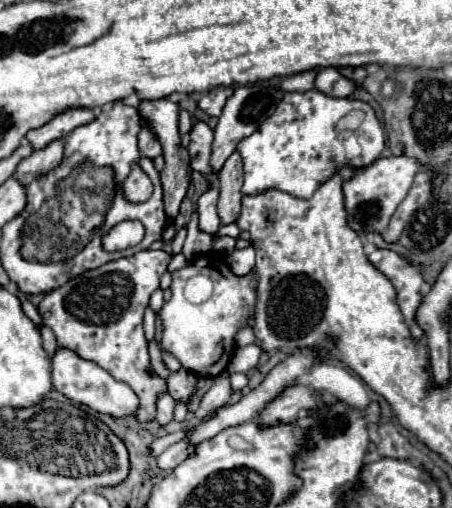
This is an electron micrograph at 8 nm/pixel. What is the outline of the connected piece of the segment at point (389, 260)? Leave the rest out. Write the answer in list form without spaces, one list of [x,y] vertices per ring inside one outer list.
[[[375,248],[369,254],[371,262],[387,274],[387,278],[393,282],[395,292],[397,292],[397,304],[407,320],[407,326],[411,328],[411,334],[415,338],[423,336],[423,330],[419,330],[413,322],[415,310],[419,306],[419,298],[423,296],[423,290],[427,290],[427,284],[423,280],[423,266],[409,262],[405,256],[389,250],[389,248]]]

